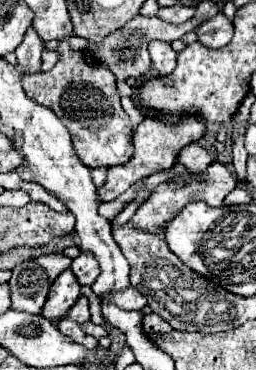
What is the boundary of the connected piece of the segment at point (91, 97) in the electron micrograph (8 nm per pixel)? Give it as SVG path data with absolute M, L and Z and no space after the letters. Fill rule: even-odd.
M66 39L60 41L58 53L58 61L48 73L22 75L24 93L32 101L50 107L60 117L72 135L74 153L88 169L108 169L130 161L134 155L134 129L130 127L128 115L120 105L114 75L106 67L98 65L90 53L70 49Z

